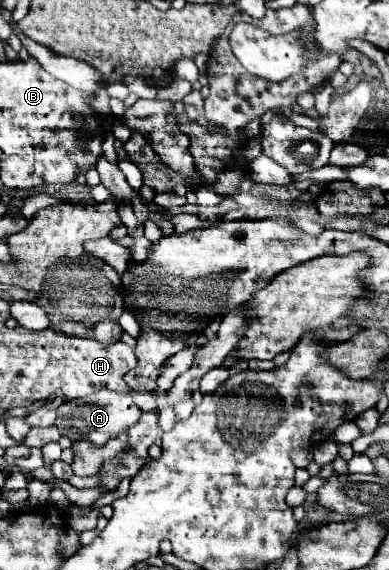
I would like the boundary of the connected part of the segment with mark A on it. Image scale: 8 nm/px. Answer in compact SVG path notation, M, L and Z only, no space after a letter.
M99 391L93 393L91 397L85 399L69 399L65 401L59 409L57 409L57 429L61 435L69 437L71 441L91 441L91 443L99 443L105 445L109 439L115 439L119 433L127 431L129 427L133 427L139 419L141 419L143 411L133 403L133 397L129 391L125 393L115 393L115 391Z

